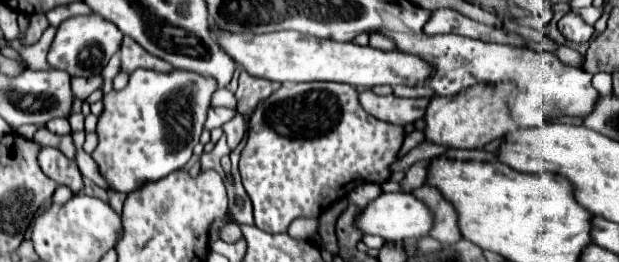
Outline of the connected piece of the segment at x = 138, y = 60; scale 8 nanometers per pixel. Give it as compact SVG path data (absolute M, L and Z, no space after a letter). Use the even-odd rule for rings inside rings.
M124 37L122 41L122 49L120 49L120 55L122 55L122 69L132 73L134 69L142 67L142 69L156 69L156 71L172 71L174 67L166 61L162 61L160 57L154 57L150 55L148 51L144 51L134 39L130 37Z

